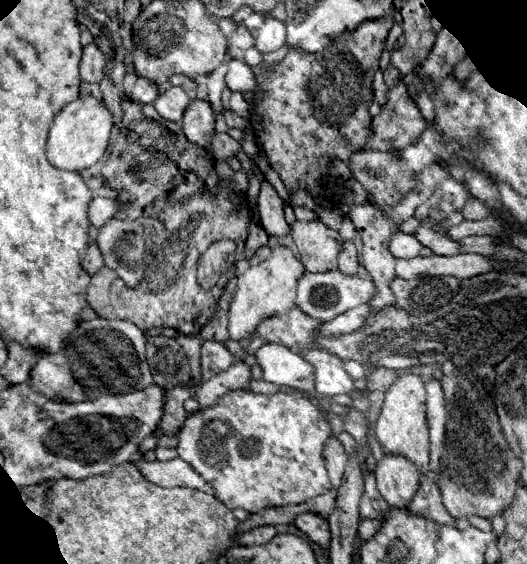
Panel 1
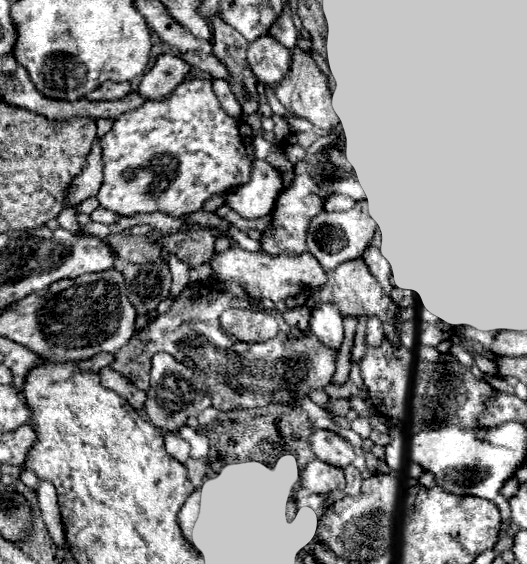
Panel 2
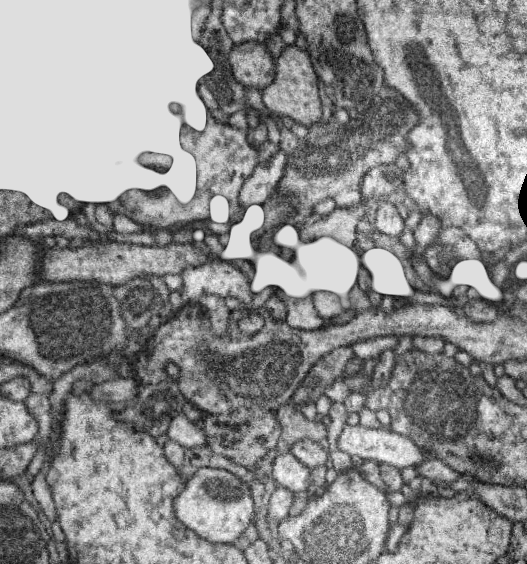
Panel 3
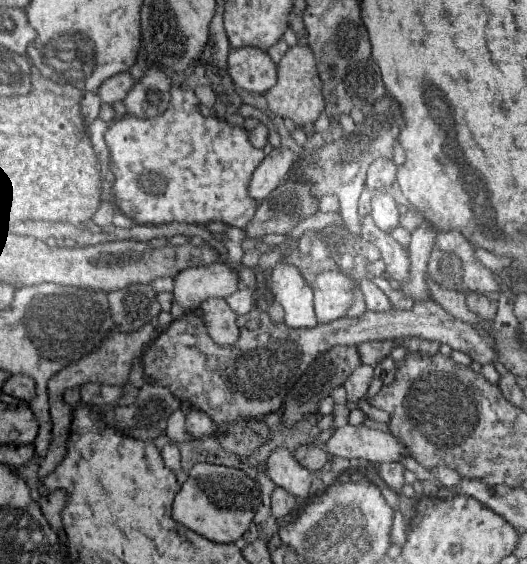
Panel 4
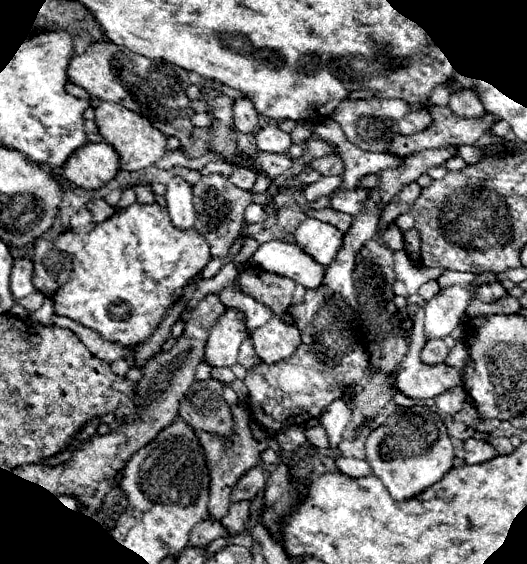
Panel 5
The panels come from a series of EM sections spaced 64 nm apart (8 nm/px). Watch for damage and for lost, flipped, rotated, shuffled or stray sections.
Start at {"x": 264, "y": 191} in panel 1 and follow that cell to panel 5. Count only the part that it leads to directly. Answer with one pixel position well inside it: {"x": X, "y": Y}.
{"x": 282, "y": 258}

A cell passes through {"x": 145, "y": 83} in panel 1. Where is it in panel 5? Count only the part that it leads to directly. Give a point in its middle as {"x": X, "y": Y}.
{"x": 451, "y": 402}

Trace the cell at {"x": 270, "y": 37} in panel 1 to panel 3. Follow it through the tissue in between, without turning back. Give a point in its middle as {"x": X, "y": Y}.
{"x": 436, "y": 470}

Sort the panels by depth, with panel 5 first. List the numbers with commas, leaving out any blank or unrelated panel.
5, 4, 3, 2, 1

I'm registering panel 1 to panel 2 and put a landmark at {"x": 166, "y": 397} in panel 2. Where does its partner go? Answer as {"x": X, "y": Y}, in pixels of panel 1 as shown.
{"x": 118, "y": 251}

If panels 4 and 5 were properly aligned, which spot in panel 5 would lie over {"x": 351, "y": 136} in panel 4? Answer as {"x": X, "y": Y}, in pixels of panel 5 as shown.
{"x": 200, "y": 124}

